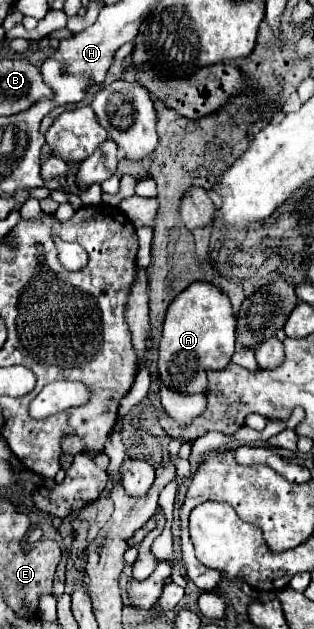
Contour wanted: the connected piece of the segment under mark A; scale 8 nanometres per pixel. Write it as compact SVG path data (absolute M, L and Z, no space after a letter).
M194 281L174 297L160 337L160 381L180 393L204 393L208 369L224 369L234 353L236 317L226 293L206 281Z

